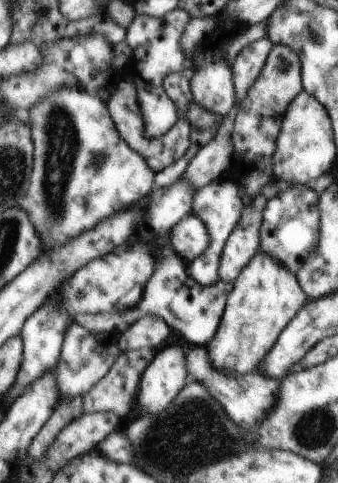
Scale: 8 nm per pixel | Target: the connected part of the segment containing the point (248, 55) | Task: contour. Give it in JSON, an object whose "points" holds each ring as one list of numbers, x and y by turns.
{"points":[[264,37,244,46,240,54,236,56,231,70,233,71,236,96,239,99,243,99,248,94,250,86,254,86,254,82,265,68,270,50,273,48,273,41]]}

